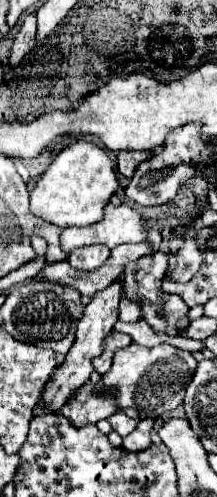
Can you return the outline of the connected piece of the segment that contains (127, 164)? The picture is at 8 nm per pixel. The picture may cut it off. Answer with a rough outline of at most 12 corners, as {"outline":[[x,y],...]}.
{"outline":[[120,151],[118,171],[132,177],[138,163],[150,159],[150,151]]}

